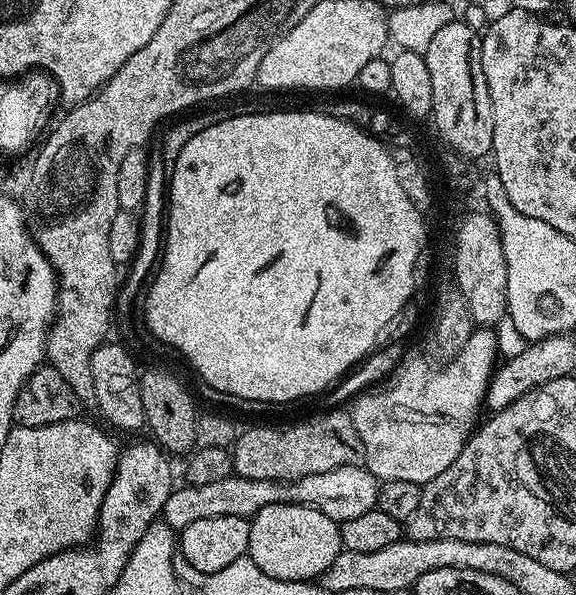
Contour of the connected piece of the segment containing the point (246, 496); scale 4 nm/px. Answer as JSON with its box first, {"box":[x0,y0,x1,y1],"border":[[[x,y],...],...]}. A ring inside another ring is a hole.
{"box":[163,465,381,531],"border":[[[364,465],[335,467],[335,471],[321,471],[319,475],[305,475],[297,481],[268,481],[267,479],[243,479],[236,475],[219,479],[219,483],[191,485],[188,483],[174,488],[163,510],[165,524],[175,531],[183,530],[187,523],[198,519],[211,519],[211,515],[239,515],[252,518],[263,507],[272,505],[306,505],[323,511],[327,519],[338,523],[367,515],[367,511],[377,508],[377,496],[381,482]]]}

